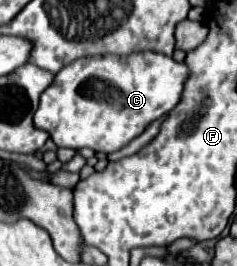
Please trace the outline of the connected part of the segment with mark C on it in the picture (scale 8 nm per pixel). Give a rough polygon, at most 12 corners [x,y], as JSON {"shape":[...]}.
{"shape":[[158,52],[64,66],[34,124],[58,148],[116,152],[180,100]]}

